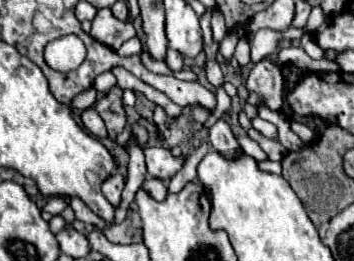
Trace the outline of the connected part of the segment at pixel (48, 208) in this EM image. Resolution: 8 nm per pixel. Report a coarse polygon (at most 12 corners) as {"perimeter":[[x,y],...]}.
{"perimeter":[[52,197],[42,211],[60,214],[67,207],[62,197]]}

